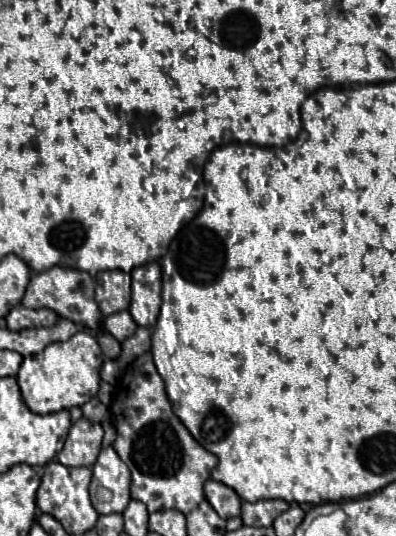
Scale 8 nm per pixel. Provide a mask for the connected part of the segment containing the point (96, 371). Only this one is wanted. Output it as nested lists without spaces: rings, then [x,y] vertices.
[[[78,331],[64,343],[50,343],[40,355],[24,357],[20,371],[16,375],[22,399],[30,411],[46,415],[70,407],[80,407],[86,399],[92,399],[98,393],[100,383],[100,365],[104,355],[88,331]]]

